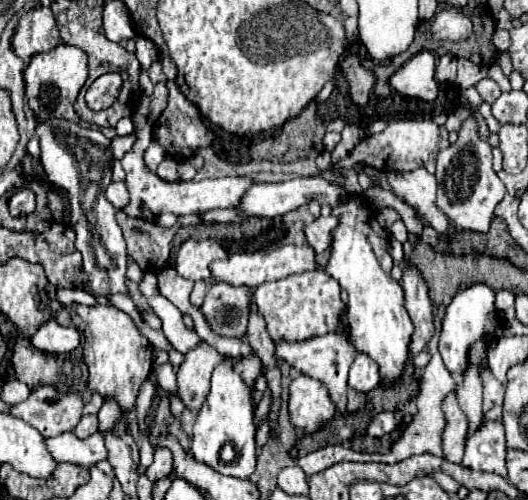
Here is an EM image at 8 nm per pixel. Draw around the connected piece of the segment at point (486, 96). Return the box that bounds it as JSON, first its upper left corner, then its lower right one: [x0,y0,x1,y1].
[475,79,501,105]

